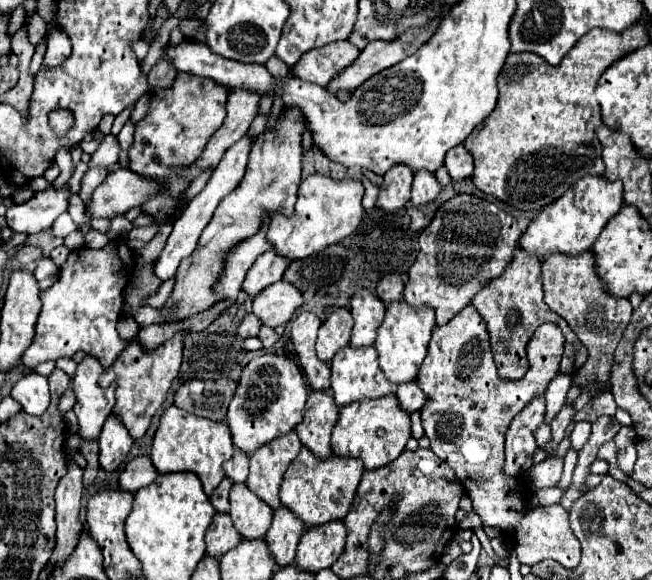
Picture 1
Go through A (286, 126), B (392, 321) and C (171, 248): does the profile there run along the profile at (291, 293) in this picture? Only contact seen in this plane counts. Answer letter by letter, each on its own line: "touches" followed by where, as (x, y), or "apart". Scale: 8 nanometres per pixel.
A: apart
B: apart
C: apart

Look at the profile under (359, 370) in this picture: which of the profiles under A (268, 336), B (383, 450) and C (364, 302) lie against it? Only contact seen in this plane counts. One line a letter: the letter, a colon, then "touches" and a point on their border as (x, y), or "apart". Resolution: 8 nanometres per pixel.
A: apart
B: touches (366, 399)
C: touches (361, 345)

